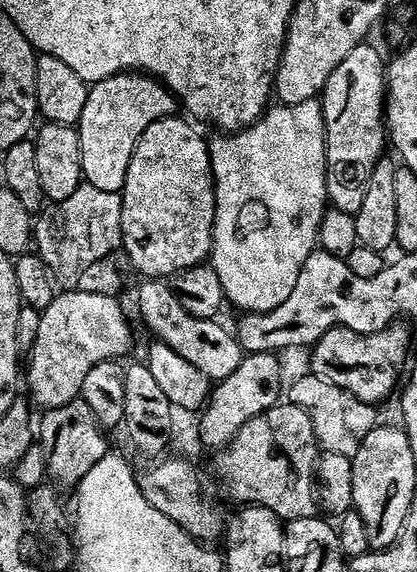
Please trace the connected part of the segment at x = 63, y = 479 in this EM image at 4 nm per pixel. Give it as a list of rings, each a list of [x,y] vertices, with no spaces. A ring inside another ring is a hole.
[[[76,397],[68,404],[60,404],[51,410],[41,411],[42,419],[36,422],[36,442],[41,446],[46,462],[45,477],[49,479],[55,487],[62,486],[77,487],[78,482],[108,452],[106,438],[103,427],[94,421],[92,408],[82,397]]]

